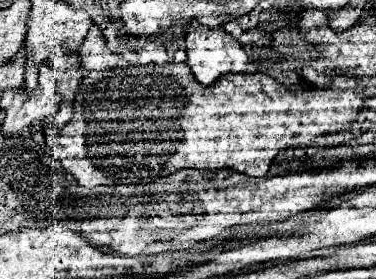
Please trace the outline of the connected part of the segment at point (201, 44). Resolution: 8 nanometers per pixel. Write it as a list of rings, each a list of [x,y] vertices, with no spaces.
[[[192,20],[186,30],[186,54],[188,54],[186,64],[192,68],[196,80],[204,86],[214,84],[220,76],[228,72],[246,72],[246,64],[248,64],[248,56],[244,48],[224,28],[208,28],[202,26],[198,20]]]

